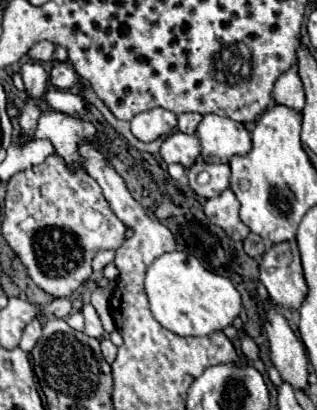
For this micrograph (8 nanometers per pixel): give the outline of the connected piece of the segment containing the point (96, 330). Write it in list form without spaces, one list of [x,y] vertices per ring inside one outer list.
[[[84,305],[82,313],[84,313],[84,319],[86,319],[86,329],[84,329],[84,333],[86,333],[88,337],[102,339],[104,329],[102,329],[102,323],[100,323],[100,317],[98,317],[96,309],[94,309],[92,305]]]

